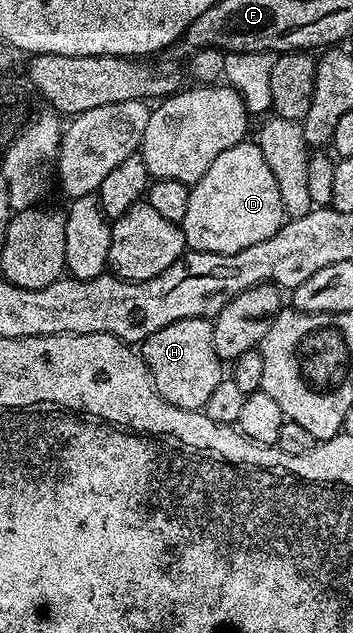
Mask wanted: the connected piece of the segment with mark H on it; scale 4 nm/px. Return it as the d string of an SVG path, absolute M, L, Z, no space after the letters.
M185 318L160 328L141 343L140 353L160 396L176 408L201 411L224 377L224 363L214 343L214 323L208 318Z

